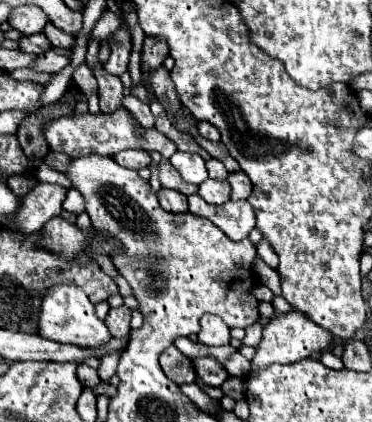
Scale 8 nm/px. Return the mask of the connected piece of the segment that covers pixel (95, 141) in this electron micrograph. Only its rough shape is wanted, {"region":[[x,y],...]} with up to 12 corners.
{"region":[[84,113],[46,125],[48,145],[74,159],[124,149],[176,153],[156,129],[136,137],[130,113]]}

